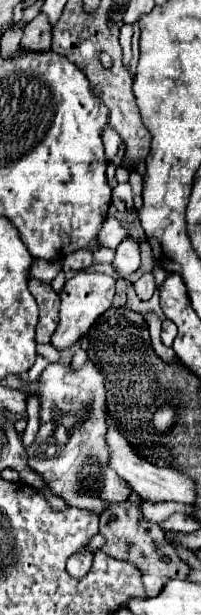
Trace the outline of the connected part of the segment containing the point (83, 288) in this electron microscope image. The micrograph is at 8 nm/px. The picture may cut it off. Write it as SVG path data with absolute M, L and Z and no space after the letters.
M78 272L70 280L66 280L66 286L64 286L64 290L60 294L60 298L62 298L60 324L58 324L58 330L54 332L52 344L56 348L68 348L78 338L82 338L88 332L88 328L94 324L94 320L112 306L114 292L116 292L116 280L112 276L108 276L108 274Z

